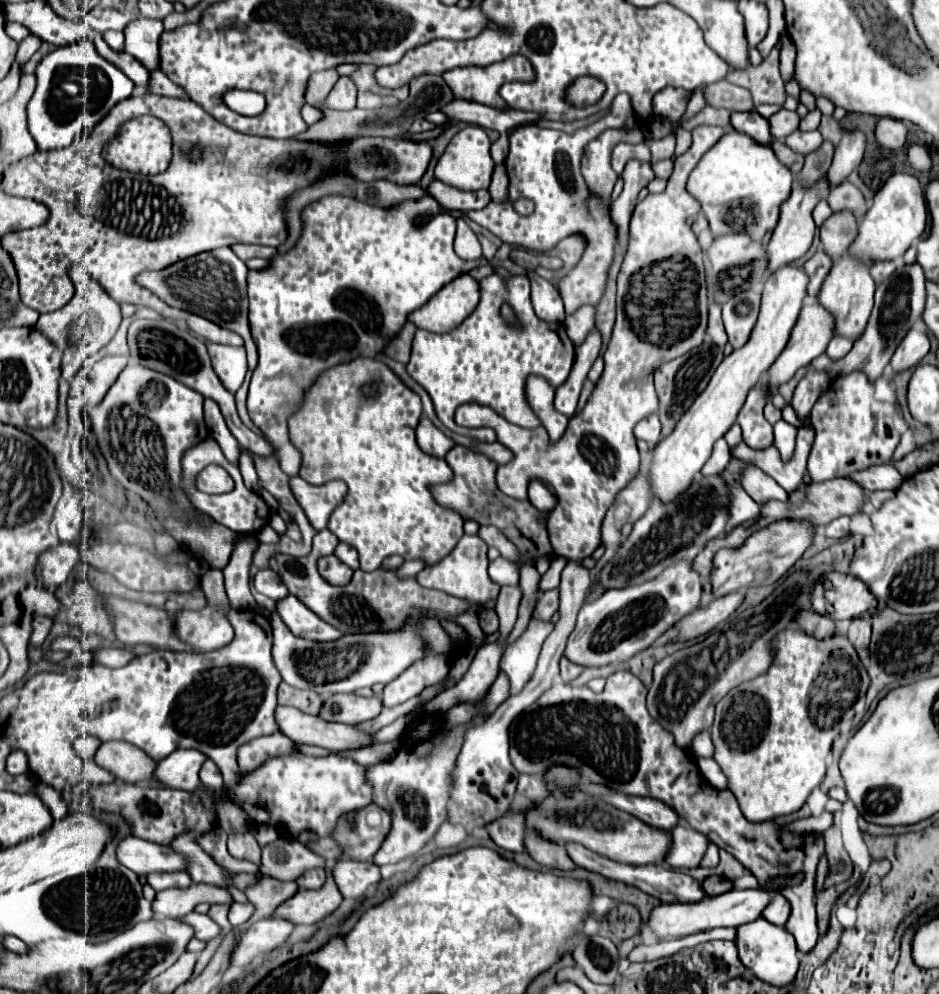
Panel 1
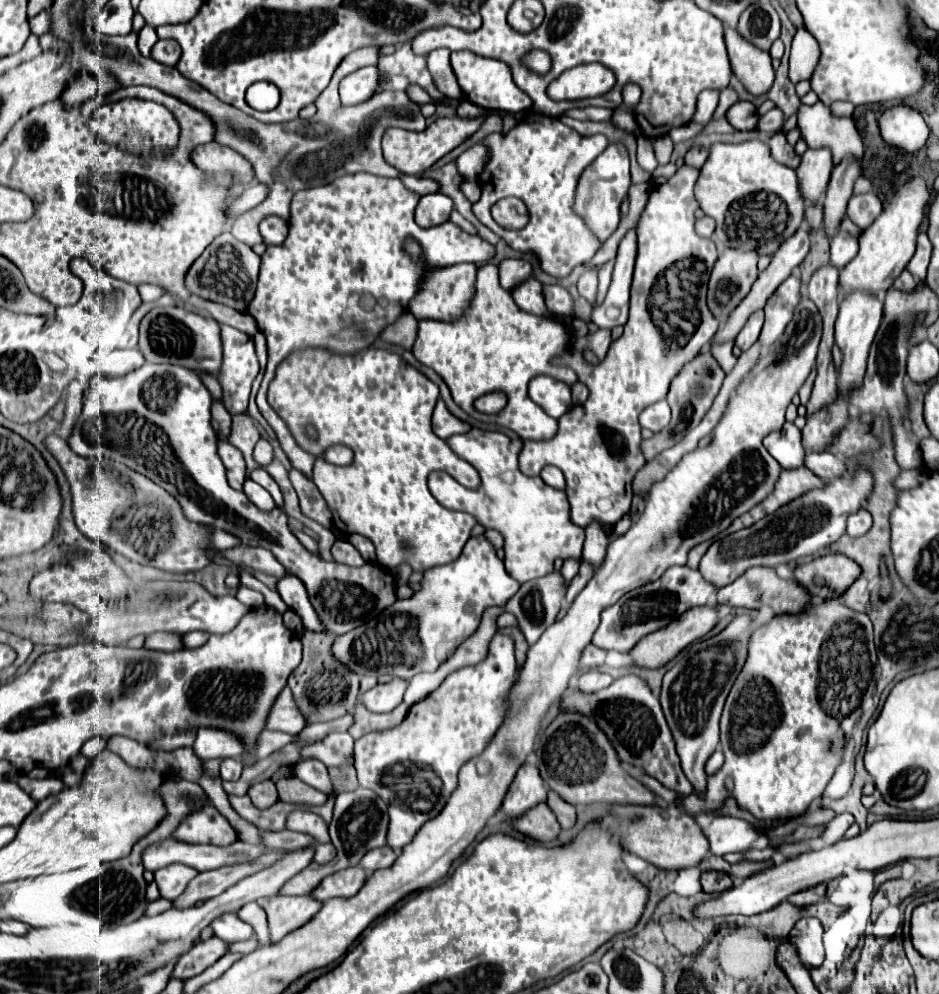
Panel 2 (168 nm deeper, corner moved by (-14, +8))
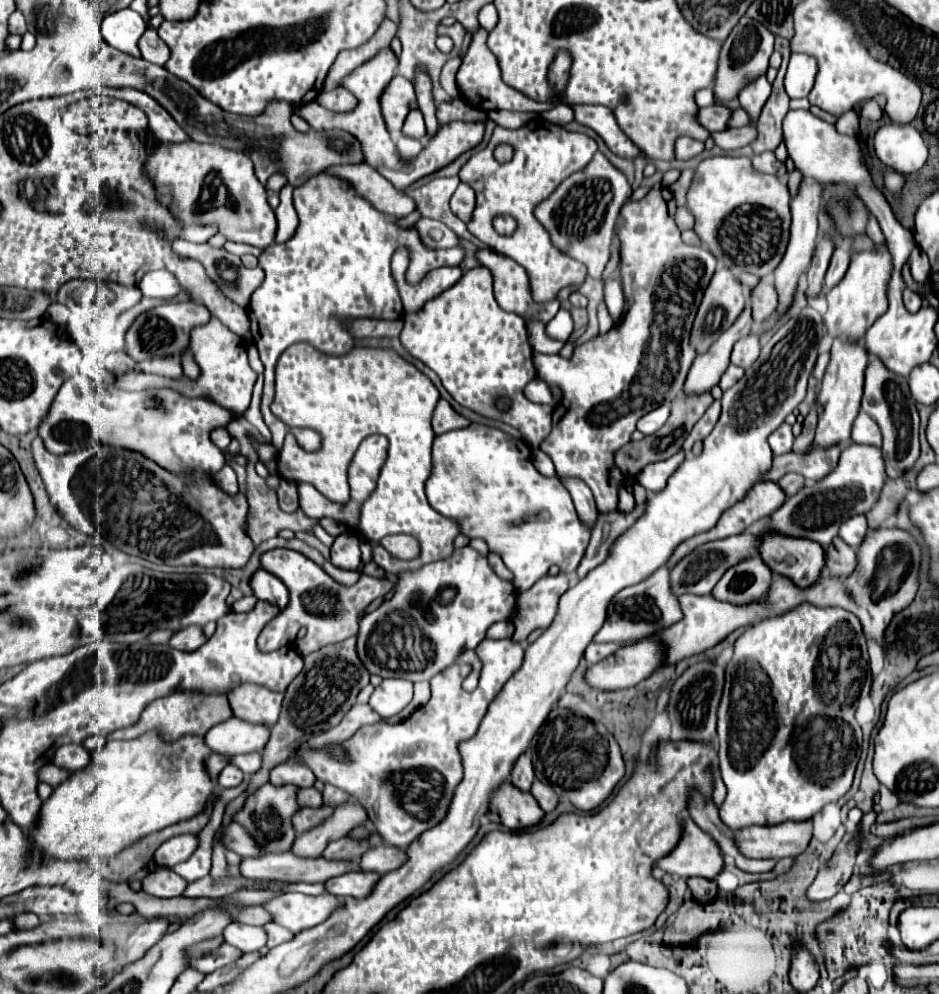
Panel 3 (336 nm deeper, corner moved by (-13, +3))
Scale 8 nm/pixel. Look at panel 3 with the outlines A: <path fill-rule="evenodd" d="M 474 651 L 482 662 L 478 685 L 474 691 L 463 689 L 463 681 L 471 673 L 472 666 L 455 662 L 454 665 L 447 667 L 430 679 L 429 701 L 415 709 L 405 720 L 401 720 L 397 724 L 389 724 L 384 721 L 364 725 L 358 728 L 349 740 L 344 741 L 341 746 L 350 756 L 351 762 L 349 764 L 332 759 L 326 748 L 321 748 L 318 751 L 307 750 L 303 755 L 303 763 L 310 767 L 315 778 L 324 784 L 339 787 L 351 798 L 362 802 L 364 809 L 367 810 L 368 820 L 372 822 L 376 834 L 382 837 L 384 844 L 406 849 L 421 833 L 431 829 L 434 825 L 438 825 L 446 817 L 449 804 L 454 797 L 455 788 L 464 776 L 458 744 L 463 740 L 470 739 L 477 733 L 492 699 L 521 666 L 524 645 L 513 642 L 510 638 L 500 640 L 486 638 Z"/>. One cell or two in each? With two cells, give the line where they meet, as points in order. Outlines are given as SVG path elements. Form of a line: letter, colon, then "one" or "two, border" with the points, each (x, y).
A: one

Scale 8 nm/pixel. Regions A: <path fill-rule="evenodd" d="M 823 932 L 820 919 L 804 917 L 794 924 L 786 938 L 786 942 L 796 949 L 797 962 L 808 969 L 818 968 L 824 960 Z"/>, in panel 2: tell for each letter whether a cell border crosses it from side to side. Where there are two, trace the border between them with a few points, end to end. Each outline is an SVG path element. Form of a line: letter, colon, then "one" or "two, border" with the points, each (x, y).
A: one

